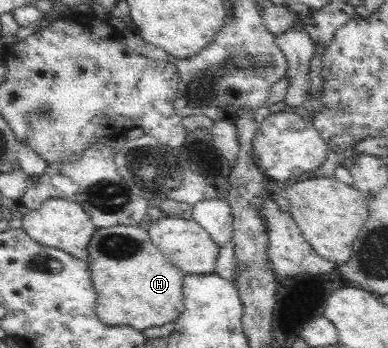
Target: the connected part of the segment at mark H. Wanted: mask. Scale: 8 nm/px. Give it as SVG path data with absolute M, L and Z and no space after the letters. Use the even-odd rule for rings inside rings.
M138 225L97 228L87 246L87 264L95 288L95 316L106 327L124 325L137 332L164 326L178 319L183 306L185 274L164 258L151 243L146 229Z

